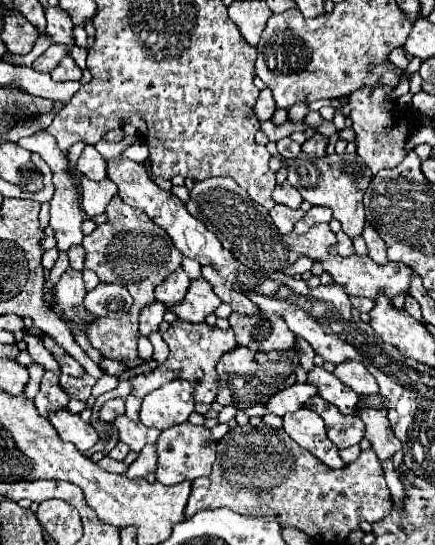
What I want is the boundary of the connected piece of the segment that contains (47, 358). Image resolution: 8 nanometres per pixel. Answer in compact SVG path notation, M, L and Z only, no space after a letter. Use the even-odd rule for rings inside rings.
M24 332L24 342L28 344L28 352L30 352L32 360L38 362L44 370L58 370L60 368L58 362L52 358L52 354L44 348L44 344L38 336L32 336L32 334Z

